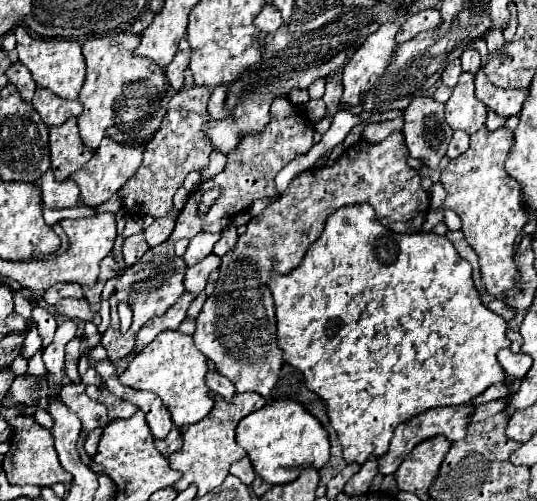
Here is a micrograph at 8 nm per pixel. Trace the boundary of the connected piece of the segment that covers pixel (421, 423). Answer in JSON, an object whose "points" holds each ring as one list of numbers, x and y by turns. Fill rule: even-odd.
{"points":[[455,405,455,407,437,407,437,409,429,409,421,415,417,415,415,419,411,419,409,423,405,425,399,425,393,433,393,439,391,439,391,447,387,451,387,455,379,457,379,473,383,475,389,475,389,473,395,473,397,467,403,463,403,459,413,451,415,445,419,445,421,441,425,439,431,439,435,435,445,435,449,441,457,441,457,439,465,439,467,435,467,425,469,425,469,417,473,413,473,405]]}

